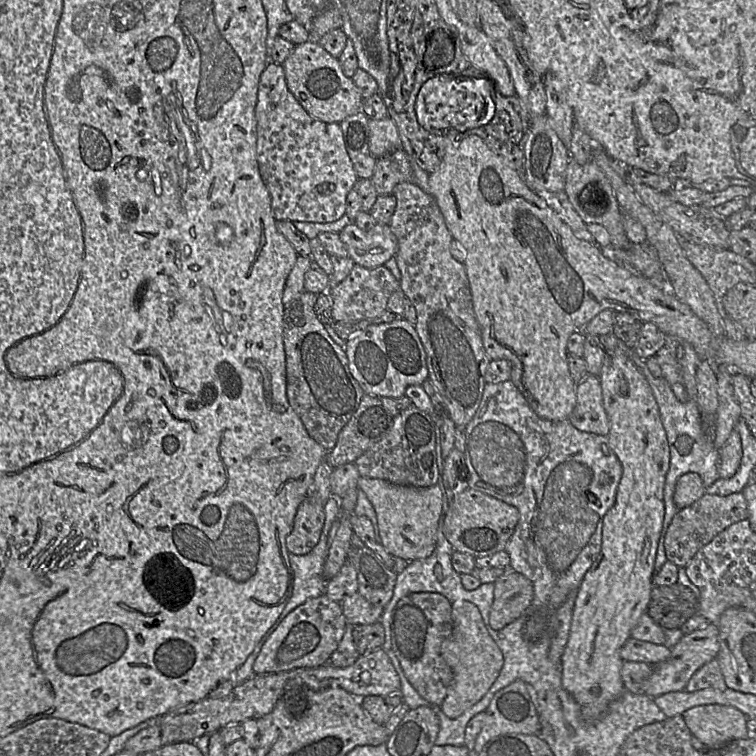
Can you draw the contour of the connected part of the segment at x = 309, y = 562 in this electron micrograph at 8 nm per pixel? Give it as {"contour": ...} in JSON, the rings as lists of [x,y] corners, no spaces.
{"contour":[[[325,517],[319,542],[309,553],[296,555],[290,552],[290,565],[294,572],[294,589],[280,616],[280,621],[306,600],[323,595],[326,585],[323,571],[330,548],[329,533],[333,523]]]}

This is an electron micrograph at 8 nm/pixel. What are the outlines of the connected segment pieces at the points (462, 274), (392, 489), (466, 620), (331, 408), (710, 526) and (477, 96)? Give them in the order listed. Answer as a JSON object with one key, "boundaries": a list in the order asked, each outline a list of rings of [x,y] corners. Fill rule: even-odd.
{"boundaries":[[[[411,182],[396,185],[392,195],[396,199],[396,208],[389,225],[397,239],[394,258],[401,272],[399,288],[416,310],[417,320],[414,328],[426,353],[428,379],[440,394],[445,404],[446,415],[455,423],[456,428],[466,426],[479,408],[487,383],[485,373],[491,361],[483,347],[466,270],[464,265],[451,254],[451,243],[454,238],[445,224],[434,197]]],[[[360,476],[357,488],[367,496],[375,510],[377,537],[389,554],[412,562],[433,553],[443,514],[443,489],[439,483],[421,488]]],[[[452,602],[452,619],[452,634],[442,643],[440,653],[454,673],[454,682],[440,709],[448,718],[456,719],[483,698],[499,676],[504,659],[475,604]]],[[[304,291],[284,308],[286,393],[308,435],[329,452],[335,447],[340,431],[356,412],[365,393],[349,371],[344,348],[334,342],[316,316],[314,306],[317,297]]],[[[705,492],[697,501],[679,509],[673,516],[663,537],[663,547],[668,562],[684,568],[699,549],[730,525],[748,517],[747,501],[742,492],[726,496]]],[[[440,75],[421,87],[415,103],[416,116],[419,124],[430,133],[464,133],[493,120],[496,113],[494,98],[497,95],[501,94],[489,78]]]]}

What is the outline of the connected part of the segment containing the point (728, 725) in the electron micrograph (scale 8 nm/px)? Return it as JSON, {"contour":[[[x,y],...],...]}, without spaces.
{"contour":[[[696,706],[682,713],[682,717],[695,740],[706,751],[721,748],[737,739],[748,738],[748,718],[731,706]]]}

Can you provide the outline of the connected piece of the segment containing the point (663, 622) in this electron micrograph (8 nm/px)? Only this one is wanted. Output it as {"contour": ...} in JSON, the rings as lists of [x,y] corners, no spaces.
{"contour":[[[681,584],[653,586],[646,613],[662,629],[680,629],[691,617],[697,615],[699,601],[693,591]]]}

